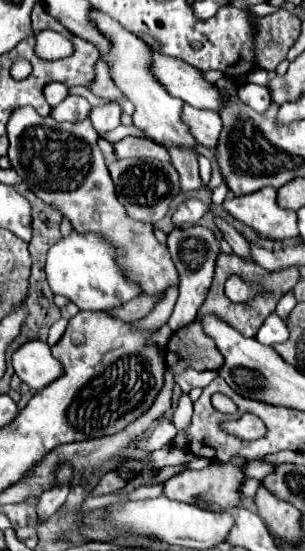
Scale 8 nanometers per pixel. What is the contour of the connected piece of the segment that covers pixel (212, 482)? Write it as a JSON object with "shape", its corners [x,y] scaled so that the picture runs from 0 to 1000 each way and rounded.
{"shape":[[[757,835],[757,842],[692,838],[666,853],[607,853],[534,875],[534,897],[561,907],[652,915],[652,922],[770,922],[784,918],[784,882],[803,871],[803,835]]]}

